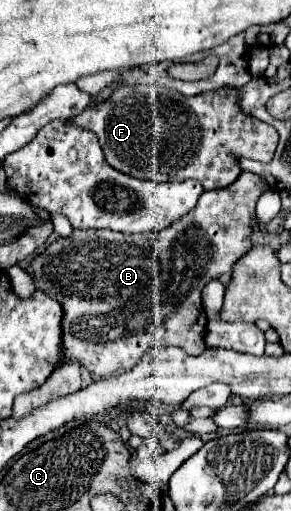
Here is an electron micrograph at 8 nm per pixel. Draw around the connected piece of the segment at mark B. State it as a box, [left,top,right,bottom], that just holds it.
[25,172,270,378]

